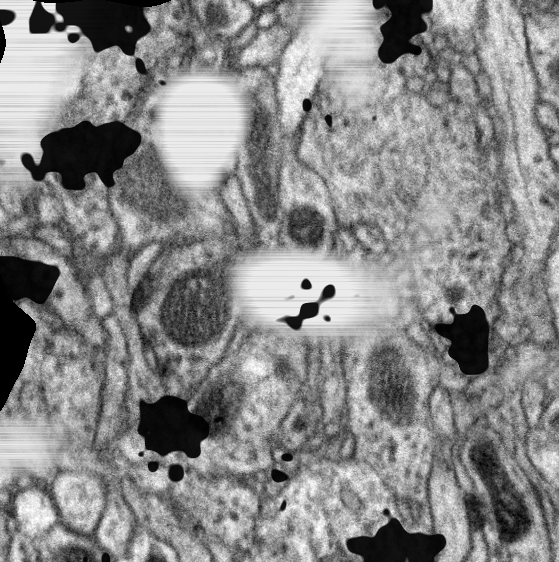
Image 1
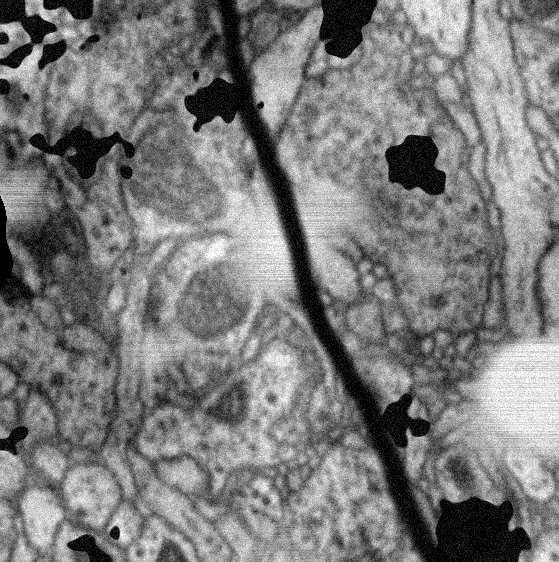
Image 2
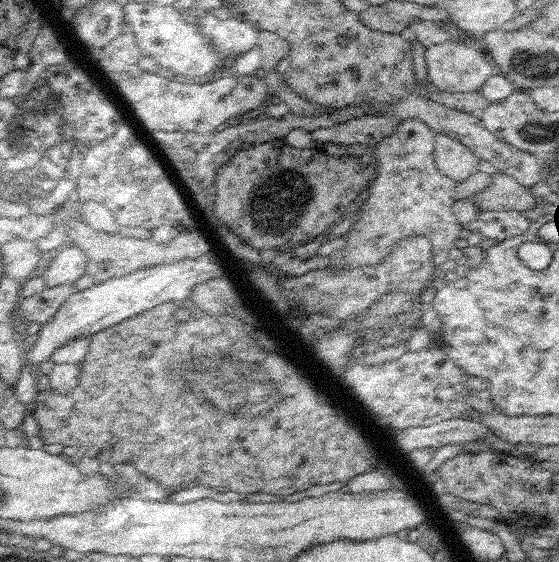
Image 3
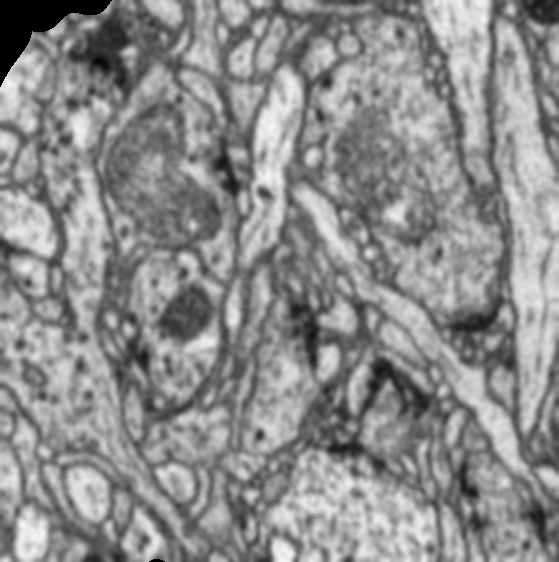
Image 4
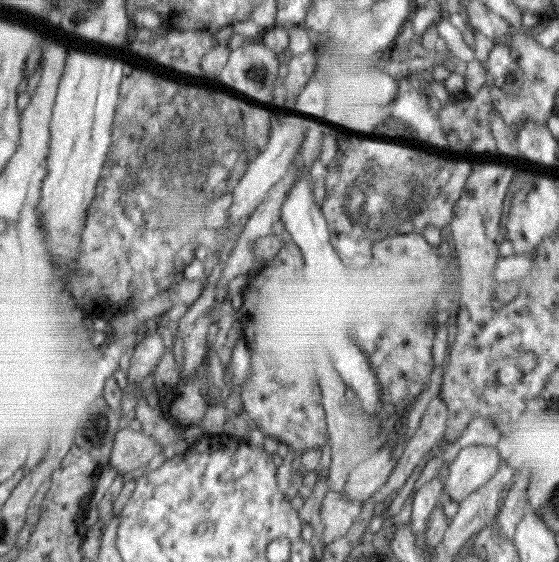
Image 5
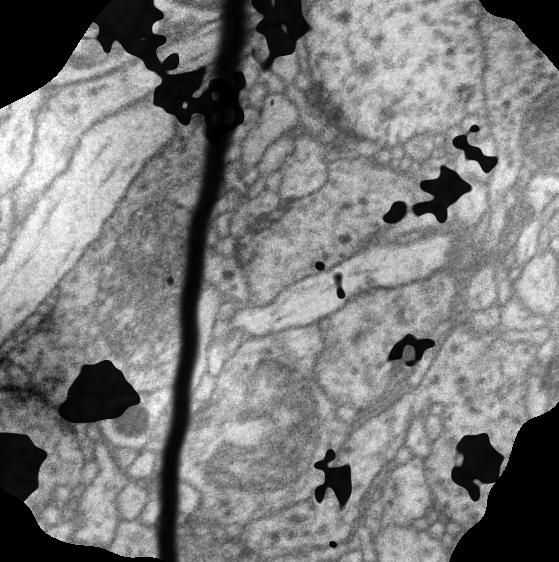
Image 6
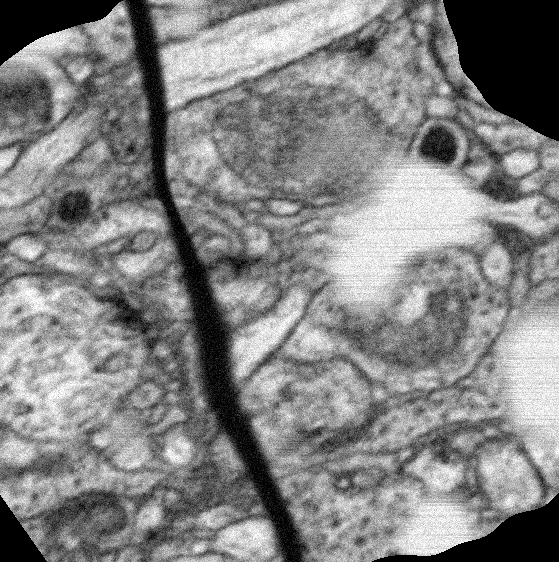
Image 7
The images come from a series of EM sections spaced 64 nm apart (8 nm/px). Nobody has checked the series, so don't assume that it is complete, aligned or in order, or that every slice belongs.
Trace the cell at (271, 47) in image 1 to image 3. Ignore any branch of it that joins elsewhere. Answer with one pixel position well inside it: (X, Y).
(69, 266)

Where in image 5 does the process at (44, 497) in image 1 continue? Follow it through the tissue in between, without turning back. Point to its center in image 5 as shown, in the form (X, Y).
(537, 546)

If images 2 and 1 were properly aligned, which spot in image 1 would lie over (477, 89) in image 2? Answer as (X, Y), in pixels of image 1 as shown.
(492, 84)

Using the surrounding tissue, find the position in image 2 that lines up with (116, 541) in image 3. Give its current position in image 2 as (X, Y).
(508, 83)

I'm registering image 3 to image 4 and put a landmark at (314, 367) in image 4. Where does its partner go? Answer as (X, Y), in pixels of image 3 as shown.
(339, 325)

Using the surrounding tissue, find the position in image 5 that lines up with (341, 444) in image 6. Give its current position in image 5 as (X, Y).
(454, 207)

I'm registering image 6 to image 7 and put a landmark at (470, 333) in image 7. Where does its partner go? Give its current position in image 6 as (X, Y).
(264, 492)

